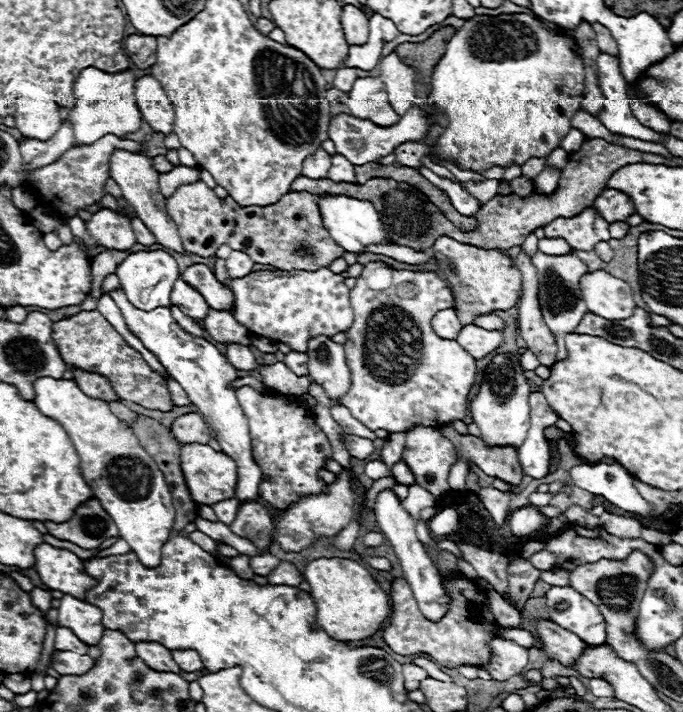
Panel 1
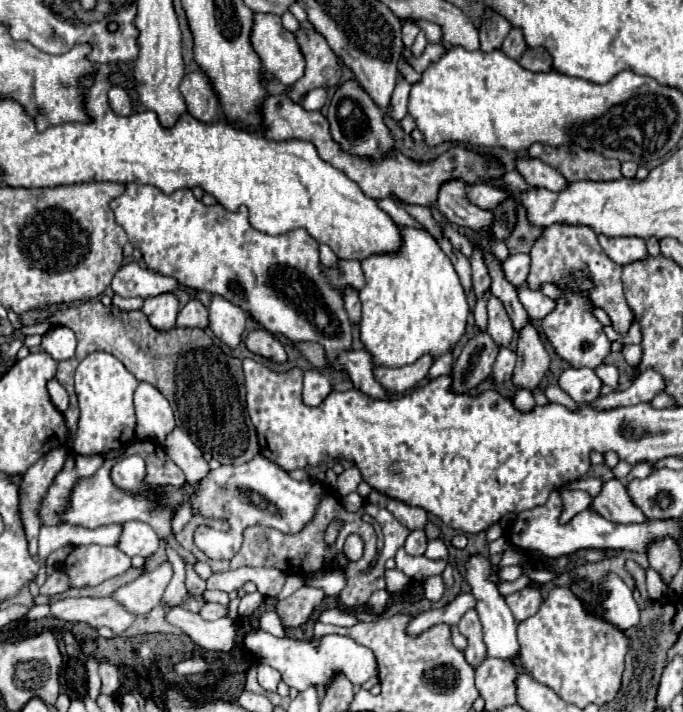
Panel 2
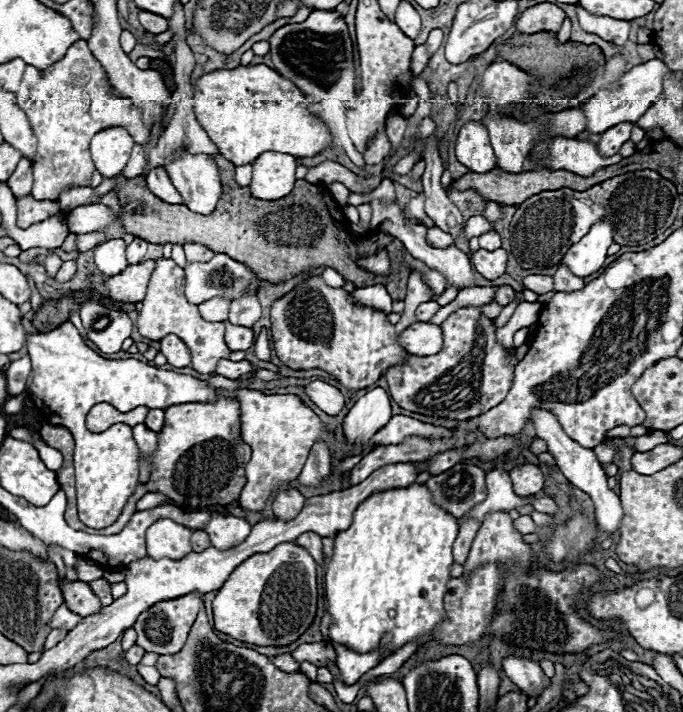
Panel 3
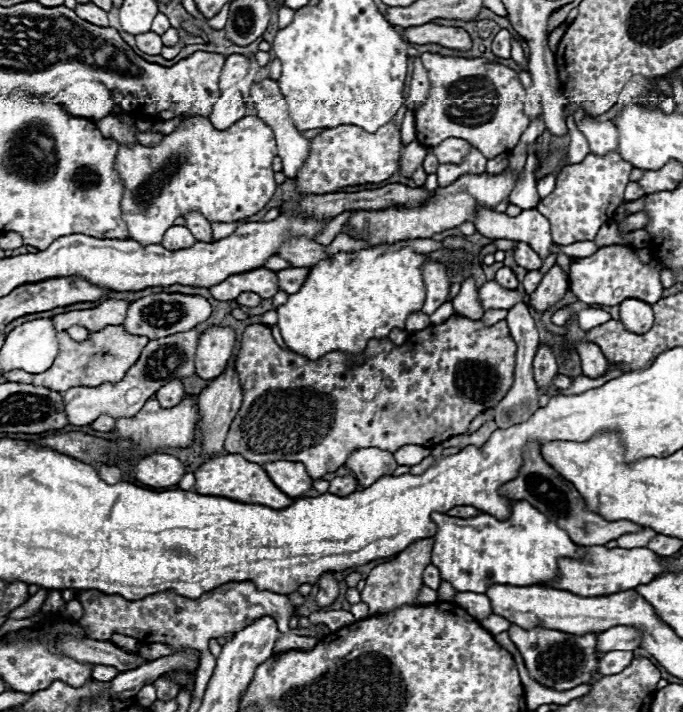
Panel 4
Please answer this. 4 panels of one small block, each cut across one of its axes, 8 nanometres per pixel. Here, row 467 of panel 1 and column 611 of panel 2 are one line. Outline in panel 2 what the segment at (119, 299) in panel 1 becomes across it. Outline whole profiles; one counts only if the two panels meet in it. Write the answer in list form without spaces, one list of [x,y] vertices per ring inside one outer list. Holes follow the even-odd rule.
[[[604,234],[598,236],[600,246],[616,264],[630,264],[636,260],[644,260],[648,256],[646,242],[640,238],[608,238]]]

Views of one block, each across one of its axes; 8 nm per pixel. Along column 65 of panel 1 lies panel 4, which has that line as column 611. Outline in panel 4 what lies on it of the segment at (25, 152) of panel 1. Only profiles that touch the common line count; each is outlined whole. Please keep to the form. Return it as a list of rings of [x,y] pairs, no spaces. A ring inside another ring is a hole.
[[[582,118],[578,122],[578,130],[588,138],[590,152],[604,156],[608,152],[618,152],[618,132],[614,122],[596,122],[590,118]]]

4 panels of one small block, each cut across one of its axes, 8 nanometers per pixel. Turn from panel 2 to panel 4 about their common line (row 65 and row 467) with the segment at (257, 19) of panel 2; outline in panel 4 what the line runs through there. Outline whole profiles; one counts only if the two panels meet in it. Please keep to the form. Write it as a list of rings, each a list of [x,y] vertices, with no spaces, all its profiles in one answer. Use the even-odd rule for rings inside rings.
[[[276,460],[266,462],[262,466],[266,474],[272,478],[272,482],[288,496],[298,498],[306,490],[312,488],[312,478],[306,474],[306,468],[300,462],[288,462],[288,460]]]

